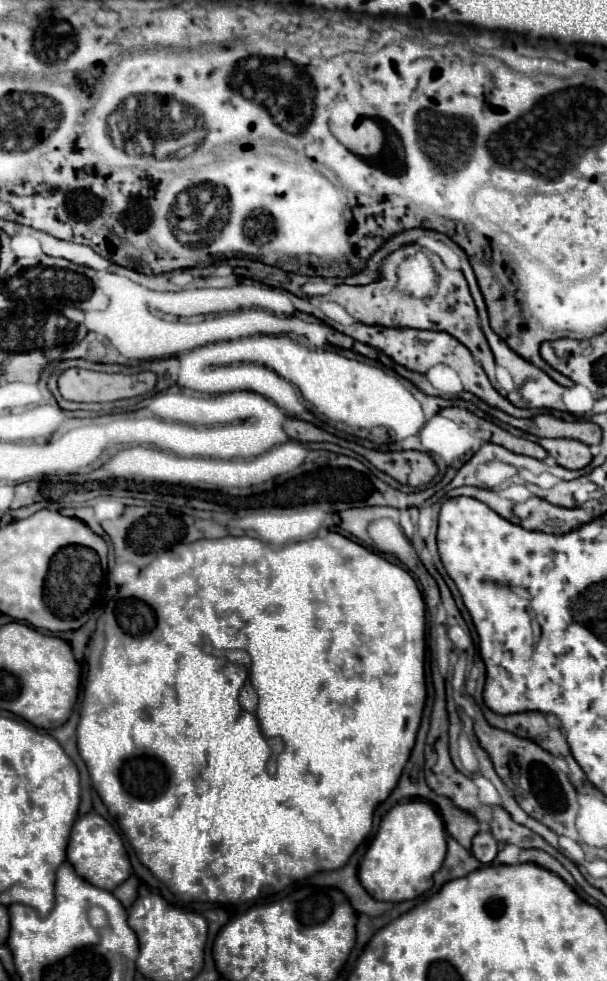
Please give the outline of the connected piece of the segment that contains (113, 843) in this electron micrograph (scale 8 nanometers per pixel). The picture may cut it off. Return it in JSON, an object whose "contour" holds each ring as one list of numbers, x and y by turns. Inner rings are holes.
{"contour":[[89,812,77,818,77,822,73,824,69,846,67,846,67,862,73,864,73,868,77,870,81,878,109,892,115,890,121,882,125,882,131,874,131,864,129,864,121,836,105,818,101,818,95,812]]}

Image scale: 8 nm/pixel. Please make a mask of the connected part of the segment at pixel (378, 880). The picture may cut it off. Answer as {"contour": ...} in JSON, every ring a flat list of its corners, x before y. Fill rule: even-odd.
{"contour":[[405,800,391,808,379,826,361,866,359,882,367,894,381,902,413,900,433,886,433,874,445,860,445,828,441,816,425,800]]}

